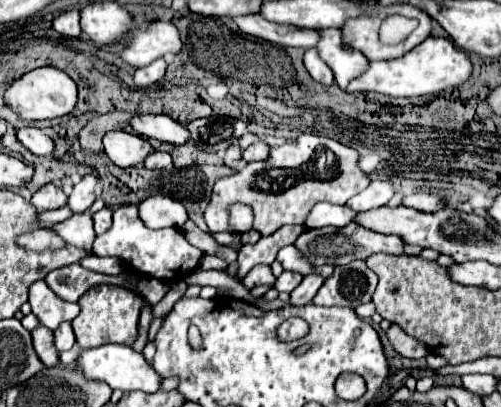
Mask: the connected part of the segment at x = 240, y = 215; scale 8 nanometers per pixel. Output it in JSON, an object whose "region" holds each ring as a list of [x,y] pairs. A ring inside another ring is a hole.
{"region":[[[232,204],[232,208],[228,208],[228,222],[230,222],[230,234],[232,236],[242,236],[244,232],[252,230],[252,208],[244,206],[244,204]]]}

